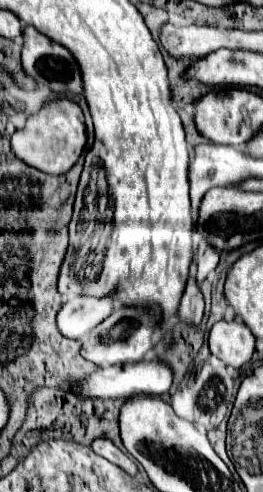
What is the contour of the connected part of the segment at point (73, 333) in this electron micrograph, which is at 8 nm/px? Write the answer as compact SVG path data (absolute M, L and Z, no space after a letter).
M77 295L63 299L63 305L57 313L59 331L69 339L83 339L91 333L101 321L105 321L113 311L113 295L105 299L91 295Z

